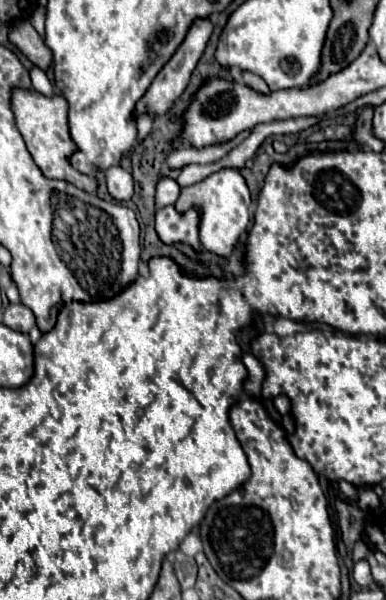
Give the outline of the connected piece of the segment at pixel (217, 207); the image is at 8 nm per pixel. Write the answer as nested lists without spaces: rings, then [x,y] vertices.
[[[221,169],[217,173],[211,173],[203,181],[181,189],[181,195],[175,203],[175,209],[179,213],[185,213],[187,209],[197,207],[199,209],[199,239],[205,249],[209,249],[215,255],[227,257],[237,249],[237,243],[241,235],[245,235],[249,223],[251,223],[251,193],[249,187],[239,173],[239,169]]]

